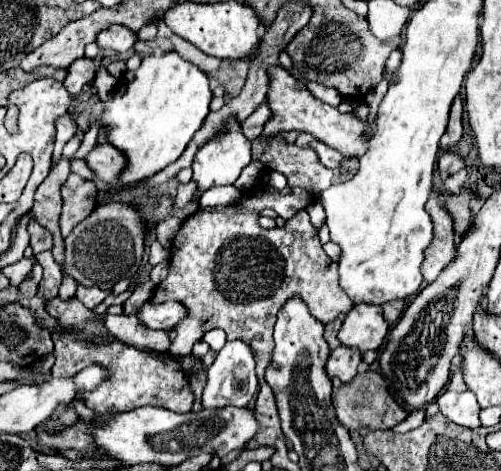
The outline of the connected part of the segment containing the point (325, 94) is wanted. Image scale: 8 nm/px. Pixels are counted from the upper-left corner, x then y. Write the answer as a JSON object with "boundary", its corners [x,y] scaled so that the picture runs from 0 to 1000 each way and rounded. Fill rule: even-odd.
{"boundary":[[[605,168],[605,176],[613,180],[613,189],[637,210],[637,214],[645,214],[645,219],[657,219],[657,223],[665,223],[665,227],[673,227],[677,219],[681,219],[681,202],[669,193],[669,189],[657,189],[657,185],[645,185],[645,180],[637,180],[637,176],[625,176],[625,172],[613,172],[613,168]]]}

